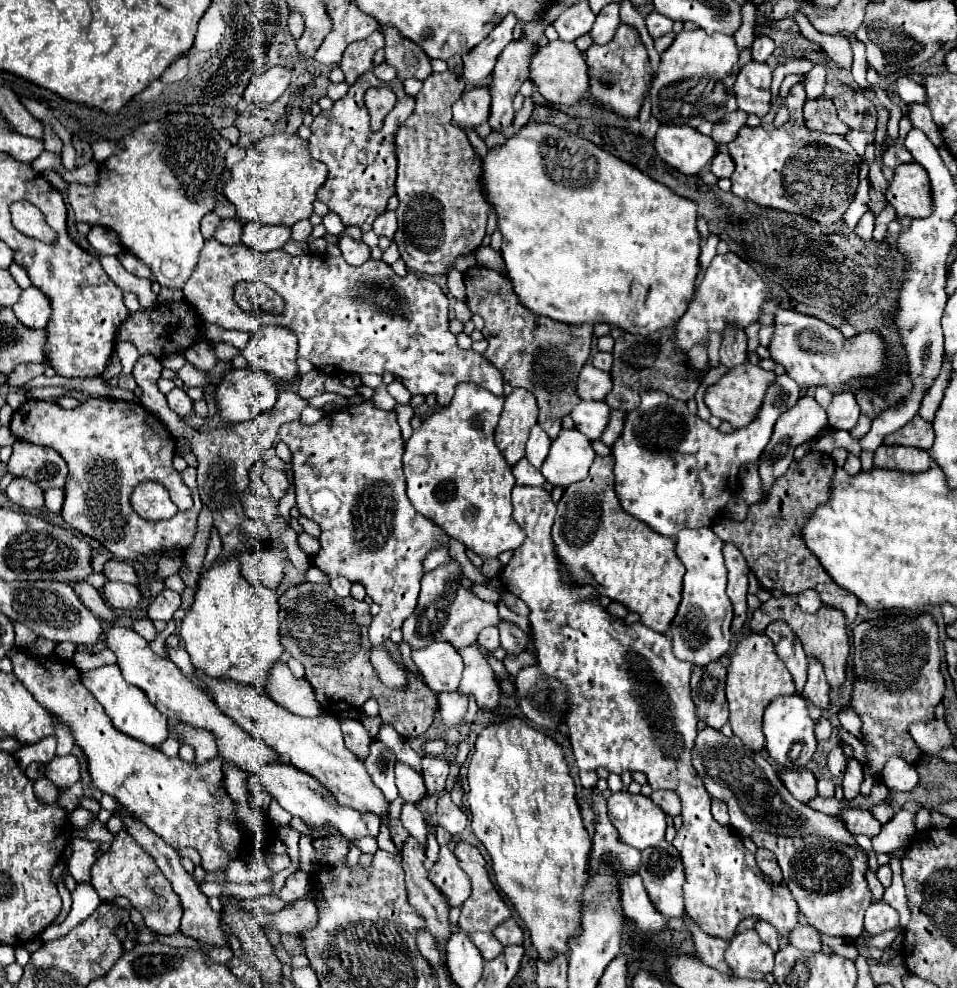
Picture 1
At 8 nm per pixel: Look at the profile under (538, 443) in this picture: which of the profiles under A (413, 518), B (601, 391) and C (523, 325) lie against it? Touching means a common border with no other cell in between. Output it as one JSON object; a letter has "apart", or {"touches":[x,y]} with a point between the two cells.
{"A":"apart","B":"apart","C":{"touches":[545,431]}}

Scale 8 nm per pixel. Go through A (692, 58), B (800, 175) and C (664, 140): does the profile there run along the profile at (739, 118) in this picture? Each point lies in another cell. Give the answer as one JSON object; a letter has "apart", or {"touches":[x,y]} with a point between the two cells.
{"A":{"touches":[727,114]},"B":{"touches":[735,135]},"C":{"touches":[715,141]}}

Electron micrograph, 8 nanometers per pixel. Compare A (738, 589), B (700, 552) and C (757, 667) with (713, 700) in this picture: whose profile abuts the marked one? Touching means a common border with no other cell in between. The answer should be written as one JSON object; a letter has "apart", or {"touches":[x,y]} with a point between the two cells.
{"A":"apart","B":{"touches":[705,664]},"C":{"touches":[725,694]}}

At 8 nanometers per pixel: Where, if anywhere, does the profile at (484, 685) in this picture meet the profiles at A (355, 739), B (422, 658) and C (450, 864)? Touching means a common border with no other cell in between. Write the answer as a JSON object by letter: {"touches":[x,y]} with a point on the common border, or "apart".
{"A":"apart","B":{"touches":[462,670]},"C":"apart"}

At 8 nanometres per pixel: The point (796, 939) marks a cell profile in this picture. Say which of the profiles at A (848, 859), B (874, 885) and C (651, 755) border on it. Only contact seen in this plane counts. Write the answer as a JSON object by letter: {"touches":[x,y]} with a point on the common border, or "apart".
{"A":{"touches":[814,928]},"B":"apart","C":{"touches":[790,931]}}

